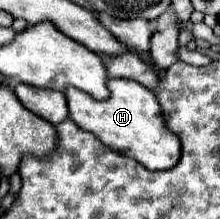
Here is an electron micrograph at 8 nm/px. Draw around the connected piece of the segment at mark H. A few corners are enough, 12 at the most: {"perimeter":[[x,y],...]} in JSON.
{"perimeter":[[109,80],[93,100],[69,86],[69,118],[147,170],[169,170],[181,142],[157,96]]}

